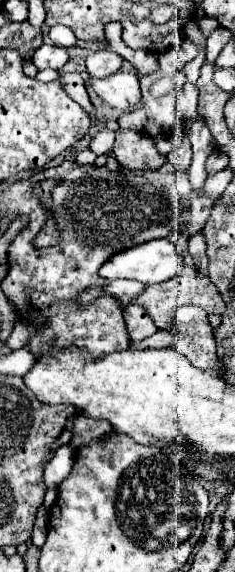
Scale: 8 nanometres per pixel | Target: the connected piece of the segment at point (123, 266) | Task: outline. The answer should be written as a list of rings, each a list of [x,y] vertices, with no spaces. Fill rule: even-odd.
[[[162,238],[118,252],[100,268],[100,276],[108,280],[130,278],[152,284],[170,280],[182,266],[184,260],[176,244],[172,244],[168,238]]]

